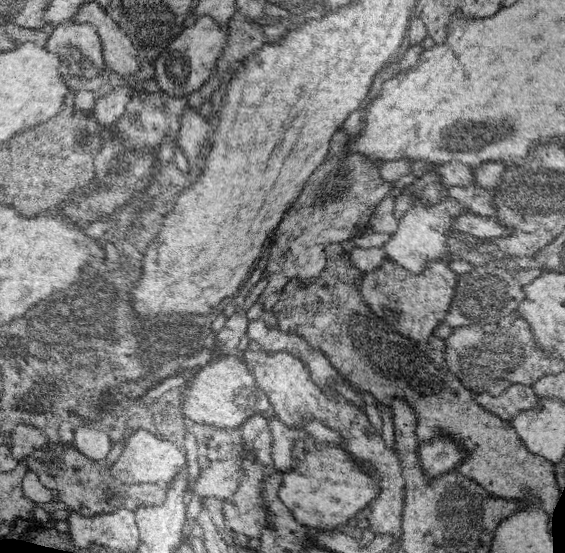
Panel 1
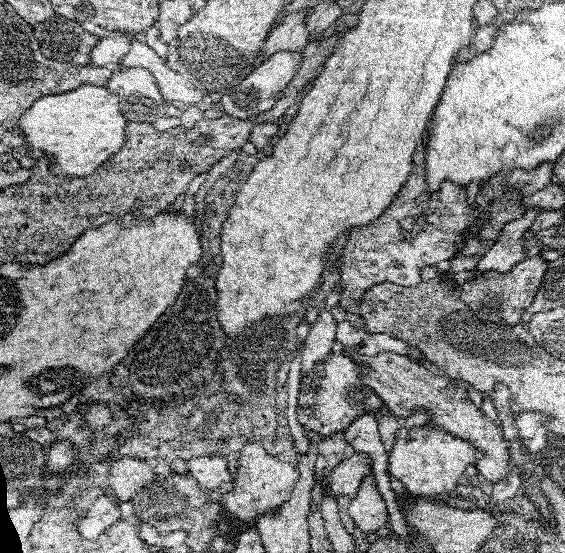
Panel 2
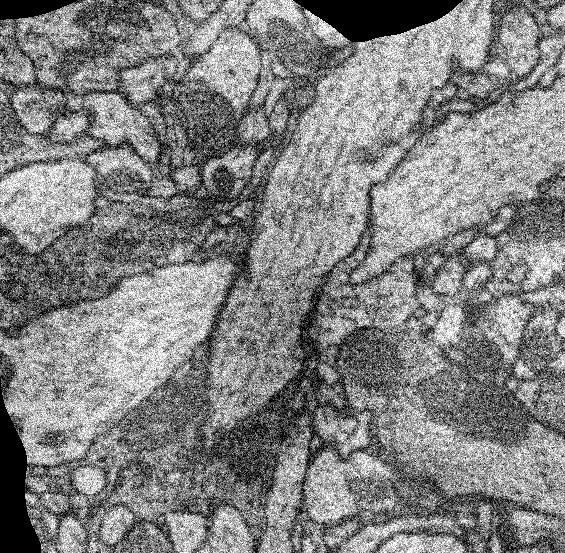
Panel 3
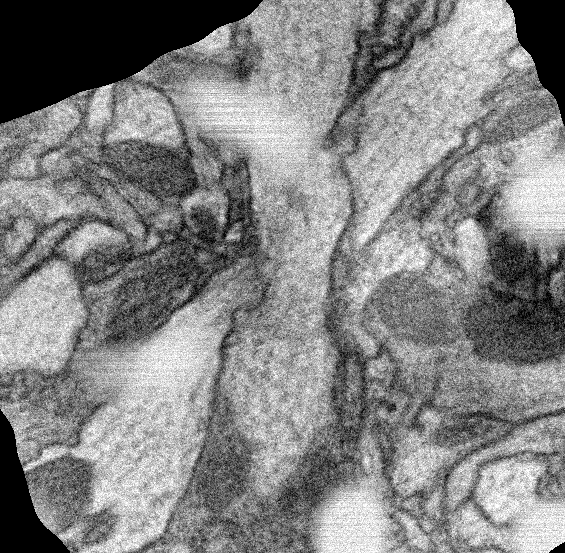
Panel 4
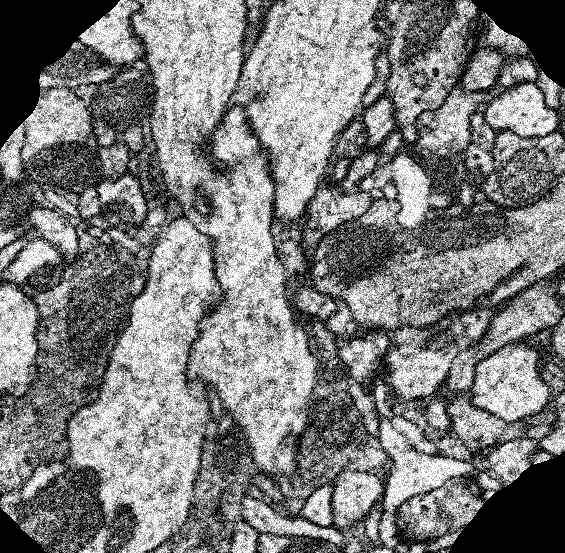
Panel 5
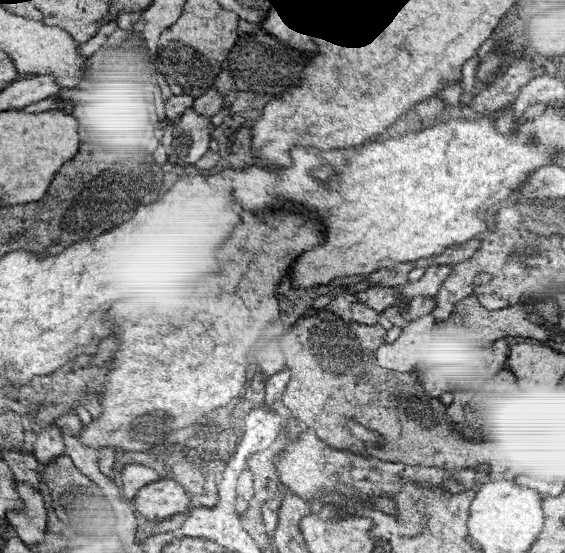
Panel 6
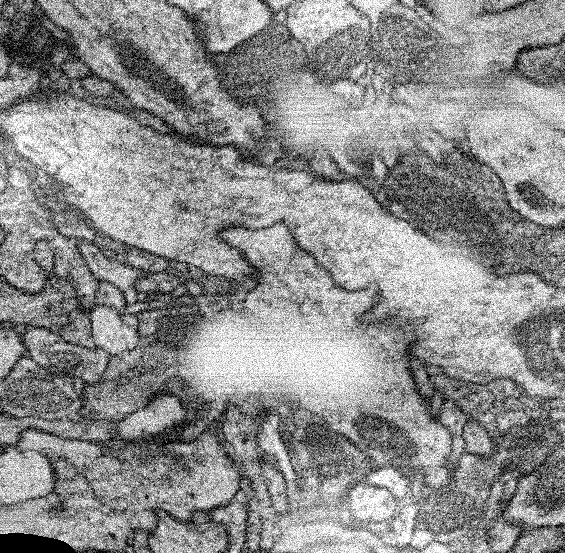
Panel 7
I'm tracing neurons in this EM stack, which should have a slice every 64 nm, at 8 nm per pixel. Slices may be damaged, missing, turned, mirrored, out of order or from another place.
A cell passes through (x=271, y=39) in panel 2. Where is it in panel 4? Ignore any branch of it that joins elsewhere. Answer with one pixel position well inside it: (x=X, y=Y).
(x=208, y=169)

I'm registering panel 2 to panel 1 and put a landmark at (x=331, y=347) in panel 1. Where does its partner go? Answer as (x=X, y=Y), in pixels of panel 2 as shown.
(x=429, y=342)

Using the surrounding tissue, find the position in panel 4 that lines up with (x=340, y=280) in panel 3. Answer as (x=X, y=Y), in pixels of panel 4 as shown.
(x=349, y=250)

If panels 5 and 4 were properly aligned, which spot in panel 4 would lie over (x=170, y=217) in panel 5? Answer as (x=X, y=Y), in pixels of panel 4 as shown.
(x=245, y=240)

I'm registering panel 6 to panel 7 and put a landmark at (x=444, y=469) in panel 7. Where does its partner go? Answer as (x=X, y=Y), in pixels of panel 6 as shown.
(x=85, y=466)

